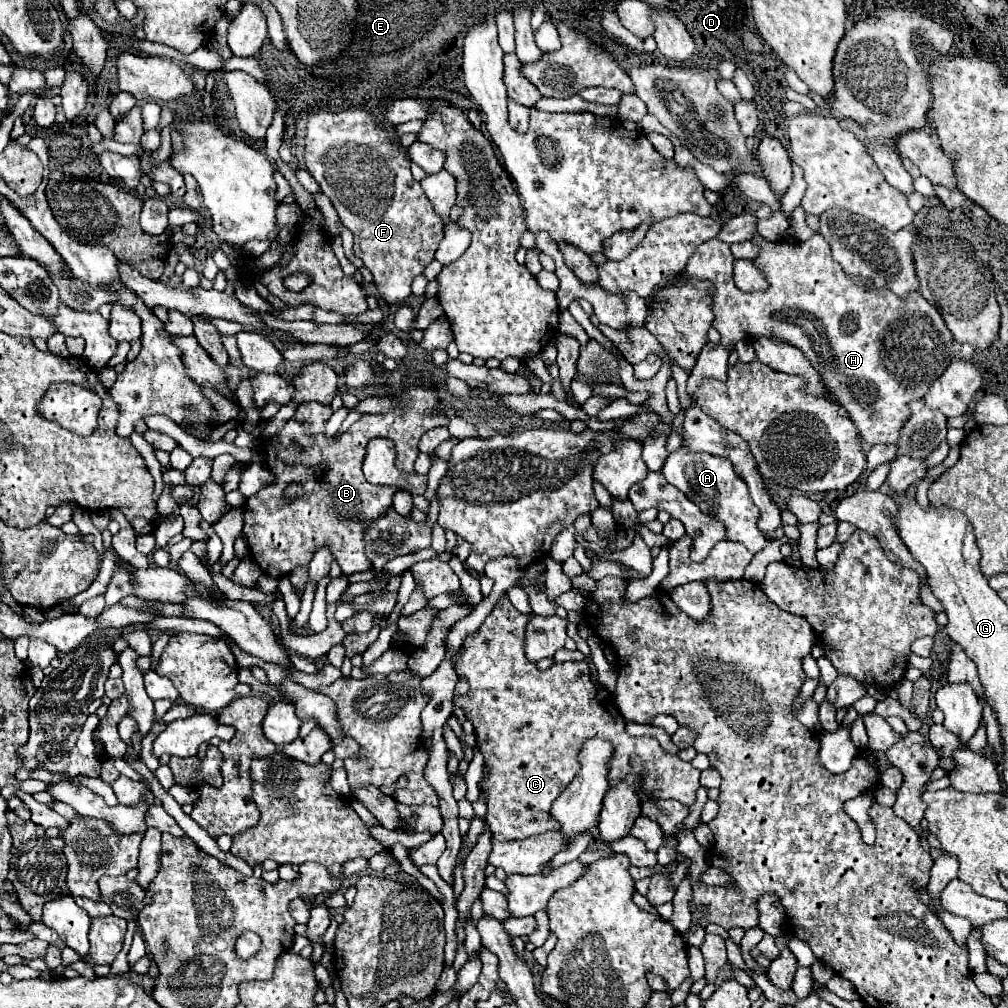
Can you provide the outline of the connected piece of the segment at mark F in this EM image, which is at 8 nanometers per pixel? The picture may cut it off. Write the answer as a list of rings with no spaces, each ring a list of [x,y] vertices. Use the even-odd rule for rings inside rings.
[[[347,108],[343,112],[315,112],[307,118],[305,136],[305,164],[307,172],[317,180],[321,192],[335,206],[341,222],[355,236],[355,256],[371,270],[375,288],[385,302],[403,302],[411,294],[415,276],[433,262],[435,250],[443,238],[445,220],[433,210],[421,184],[411,176],[405,150],[395,136],[395,128],[381,124],[375,114],[363,108]]]

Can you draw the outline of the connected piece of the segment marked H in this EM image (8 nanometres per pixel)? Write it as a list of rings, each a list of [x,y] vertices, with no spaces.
[[[815,234],[809,242],[799,242],[799,240],[797,240],[797,242],[795,242],[795,240],[777,240],[777,242],[769,242],[769,240],[765,240],[763,236],[757,236],[755,242],[761,246],[761,254],[759,254],[759,258],[755,258],[755,262],[757,262],[757,268],[763,270],[763,274],[765,274],[765,278],[767,278],[767,282],[769,282],[769,290],[767,290],[767,292],[751,292],[751,294],[747,294],[747,292],[741,292],[741,290],[735,286],[733,279],[734,256],[731,254],[731,250],[729,250],[729,244],[725,244],[725,242],[717,240],[717,238],[711,238],[711,240],[703,242],[703,244],[695,250],[695,254],[689,258],[689,262],[687,262],[687,268],[685,268],[685,274],[687,274],[687,276],[703,278],[703,280],[707,278],[707,280],[711,280],[711,282],[717,286],[715,296],[713,296],[713,300],[715,300],[715,304],[713,304],[713,314],[715,314],[713,328],[719,330],[719,334],[721,334],[721,344],[723,344],[723,346],[731,346],[731,344],[735,344],[735,342],[739,342],[739,340],[755,340],[755,338],[759,338],[759,336],[771,336],[771,338],[785,340],[785,342],[797,346],[799,350],[805,352],[805,356],[807,356],[809,362],[813,364],[813,368],[819,370],[819,374],[823,376],[825,384],[829,386],[829,390],[831,390],[833,396],[837,398],[837,404],[839,404],[841,408],[847,410],[847,414],[849,414],[849,418],[855,422],[855,426],[857,426],[861,438],[863,438],[867,444],[871,444],[871,446],[873,446],[873,444],[895,444],[895,442],[897,442],[897,436],[899,436],[899,432],[901,432],[901,428],[903,428],[903,424],[905,424],[905,420],[909,418],[909,408],[907,408],[907,404],[909,404],[911,400],[915,400],[915,398],[925,396],[927,390],[929,390],[929,386],[941,376],[941,372],[947,368],[947,364],[949,364],[949,362],[953,360],[953,356],[955,356],[955,350],[953,350],[953,336],[951,336],[951,332],[947,330],[947,326],[945,326],[941,314],[937,314],[937,310],[921,296],[921,292],[911,294],[909,300],[899,300],[899,298],[893,296],[891,292],[877,294],[877,292],[873,292],[873,290],[865,290],[865,288],[857,286],[849,276],[845,276],[845,272],[841,270],[841,266],[831,258],[831,248],[829,248],[829,244],[821,238],[821,234]]]

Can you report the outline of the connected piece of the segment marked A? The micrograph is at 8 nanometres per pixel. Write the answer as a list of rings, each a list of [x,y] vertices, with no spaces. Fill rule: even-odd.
[[[677,448],[669,454],[663,474],[669,484],[677,486],[689,500],[693,500],[703,512],[713,514],[723,520],[727,528],[727,536],[733,542],[741,542],[749,548],[749,552],[757,554],[765,548],[765,538],[761,538],[761,532],[757,530],[757,508],[749,500],[747,484],[733,472],[733,466],[725,456],[713,456],[707,452],[689,452],[689,448]]]

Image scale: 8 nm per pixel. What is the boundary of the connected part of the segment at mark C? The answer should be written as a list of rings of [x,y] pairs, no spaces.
[[[507,594],[499,598],[493,612],[485,618],[481,628],[463,640],[463,652],[455,662],[455,672],[459,678],[465,678],[469,691],[456,697],[456,705],[473,722],[476,734],[476,747],[485,756],[485,766],[489,768],[489,776],[481,784],[481,792],[487,796],[487,816],[485,822],[491,826],[495,840],[523,840],[535,834],[543,834],[549,830],[557,830],[557,820],[549,816],[553,800],[565,790],[567,784],[579,772],[579,750],[581,744],[589,738],[603,738],[615,746],[615,754],[611,760],[609,782],[617,784],[625,774],[641,774],[643,792],[655,794],[657,798],[675,798],[687,806],[695,802],[695,792],[699,784],[699,770],[695,770],[689,762],[683,762],[675,754],[663,752],[661,744],[649,736],[633,738],[625,732],[625,720],[613,704],[613,696],[599,684],[591,682],[587,660],[583,662],[561,662],[553,664],[547,670],[539,670],[535,662],[529,662],[525,656],[525,628],[531,618],[517,612],[509,602]]]

